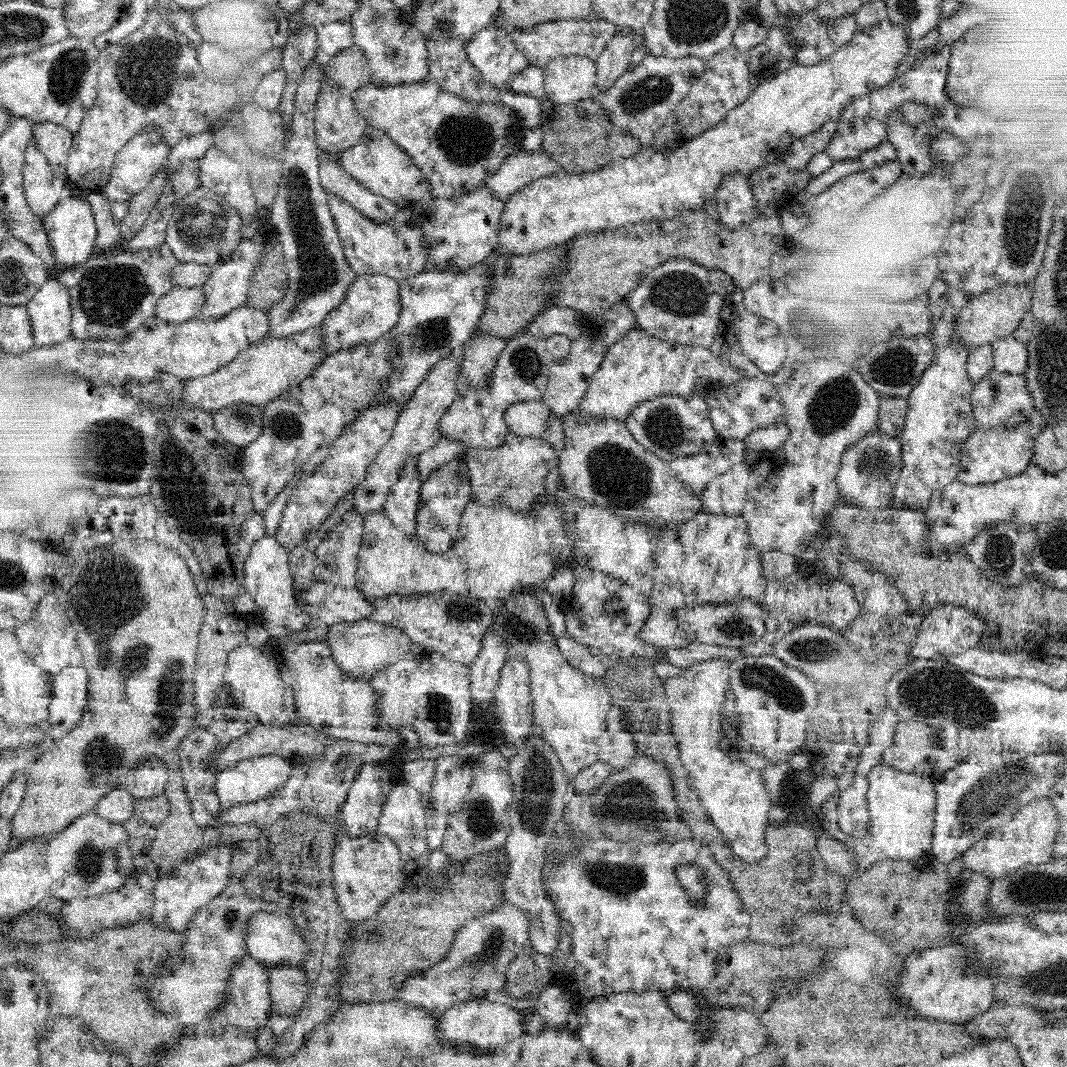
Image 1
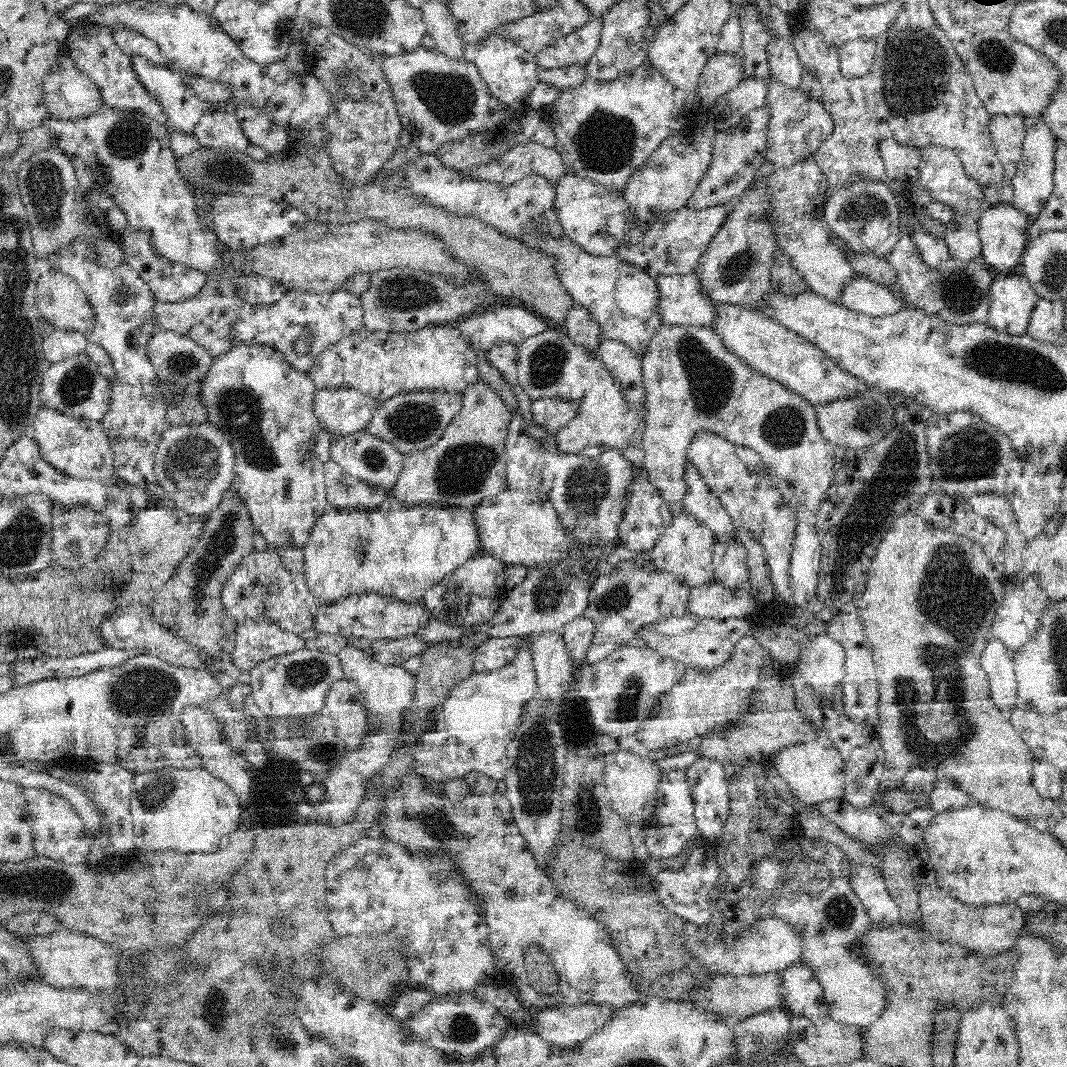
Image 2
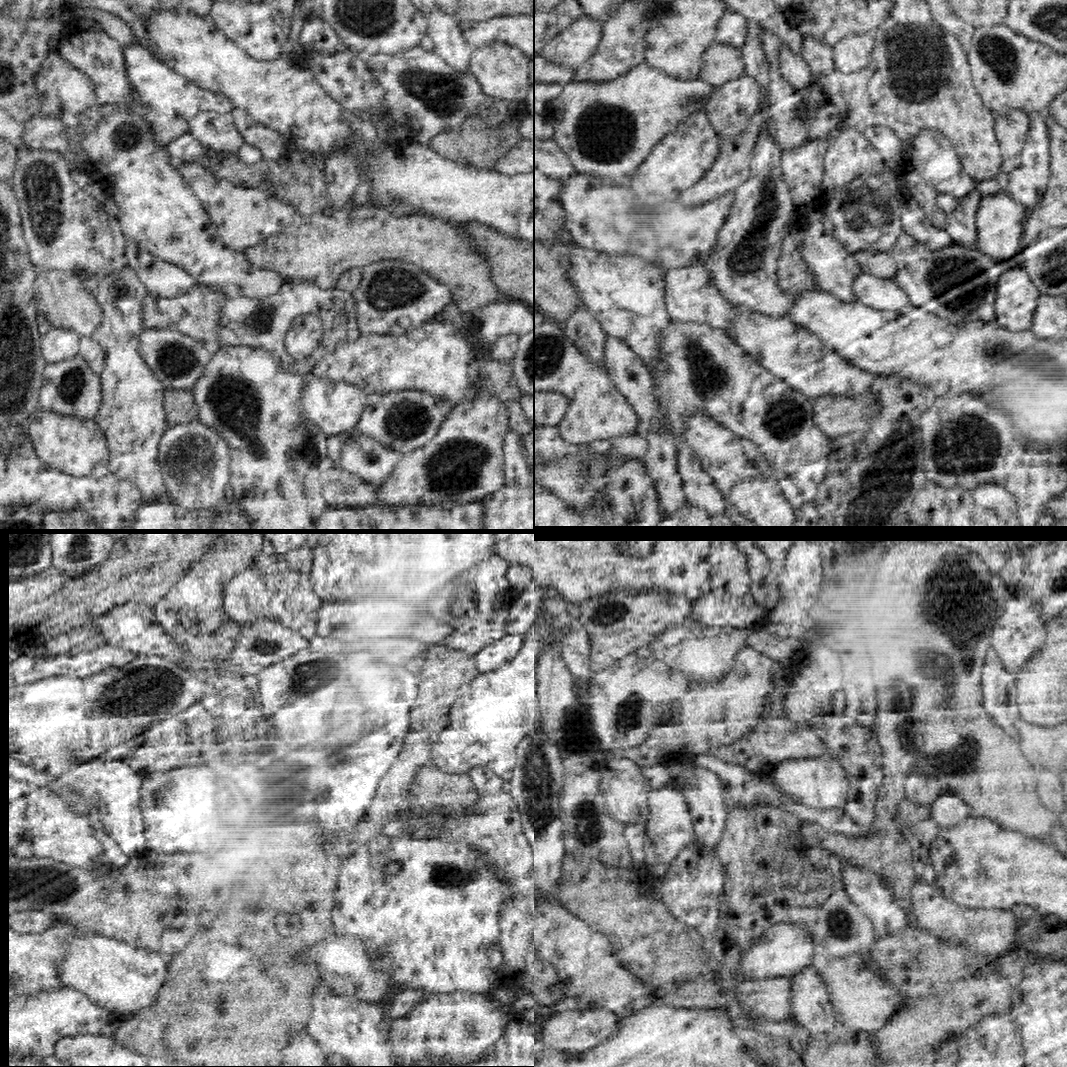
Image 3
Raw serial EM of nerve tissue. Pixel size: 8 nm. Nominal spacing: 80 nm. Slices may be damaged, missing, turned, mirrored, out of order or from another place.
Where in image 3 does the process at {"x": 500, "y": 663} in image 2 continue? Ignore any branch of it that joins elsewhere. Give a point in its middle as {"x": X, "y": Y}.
{"x": 501, "y": 653}

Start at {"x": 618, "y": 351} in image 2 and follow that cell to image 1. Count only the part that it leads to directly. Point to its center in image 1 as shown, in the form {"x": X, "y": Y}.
{"x": 415, "y": 431}

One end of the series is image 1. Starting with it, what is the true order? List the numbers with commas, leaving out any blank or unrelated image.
1, 3, 2

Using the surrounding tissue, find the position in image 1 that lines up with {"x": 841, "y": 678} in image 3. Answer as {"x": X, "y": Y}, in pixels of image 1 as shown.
{"x": 225, "y": 671}

